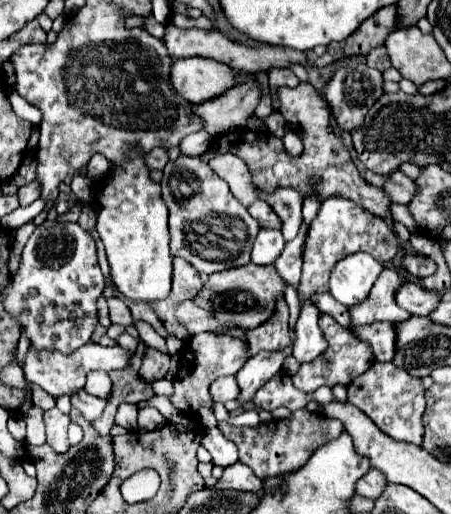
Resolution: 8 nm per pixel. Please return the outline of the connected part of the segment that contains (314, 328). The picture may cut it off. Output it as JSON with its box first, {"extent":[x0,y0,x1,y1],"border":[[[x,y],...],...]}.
{"extent":[293,302,327,364],"border":[[[305,302],[303,310],[299,314],[299,320],[295,324],[295,346],[293,346],[293,356],[301,364],[315,360],[327,348],[327,340],[319,328],[317,320],[319,320],[317,306]]]}

